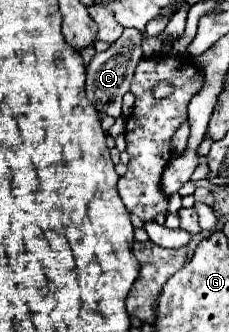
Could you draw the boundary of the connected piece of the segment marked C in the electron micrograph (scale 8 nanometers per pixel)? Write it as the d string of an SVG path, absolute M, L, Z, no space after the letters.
M126 28L122 32L122 36L106 50L100 52L92 58L88 70L86 70L86 98L94 104L94 108L98 112L104 112L108 116L118 118L120 116L120 106L122 106L122 96L130 90L132 78L134 78L134 70L142 58L142 34L140 32L132 32L130 28Z

